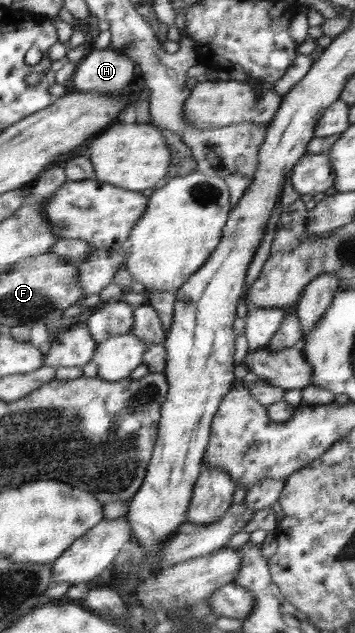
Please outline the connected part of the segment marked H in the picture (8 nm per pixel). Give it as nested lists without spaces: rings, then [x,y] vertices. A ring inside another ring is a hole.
[[[111,46],[105,49],[89,49],[77,63],[69,88],[119,94],[131,87],[135,65],[120,49]]]

